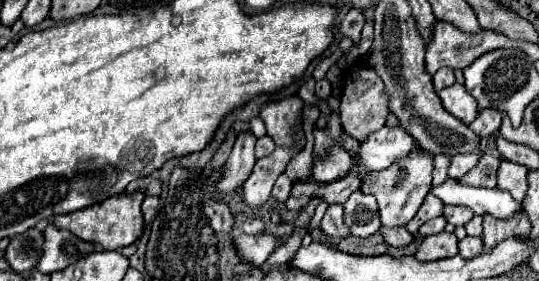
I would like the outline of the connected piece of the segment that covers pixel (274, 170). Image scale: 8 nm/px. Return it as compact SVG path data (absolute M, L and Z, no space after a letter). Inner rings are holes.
M277 147L271 155L257 159L251 177L243 185L243 197L245 197L247 207L259 209L261 205L265 205L271 199L271 187L273 187L275 179L283 173L287 161L295 153L297 151L293 151L289 147L281 147L281 149Z

